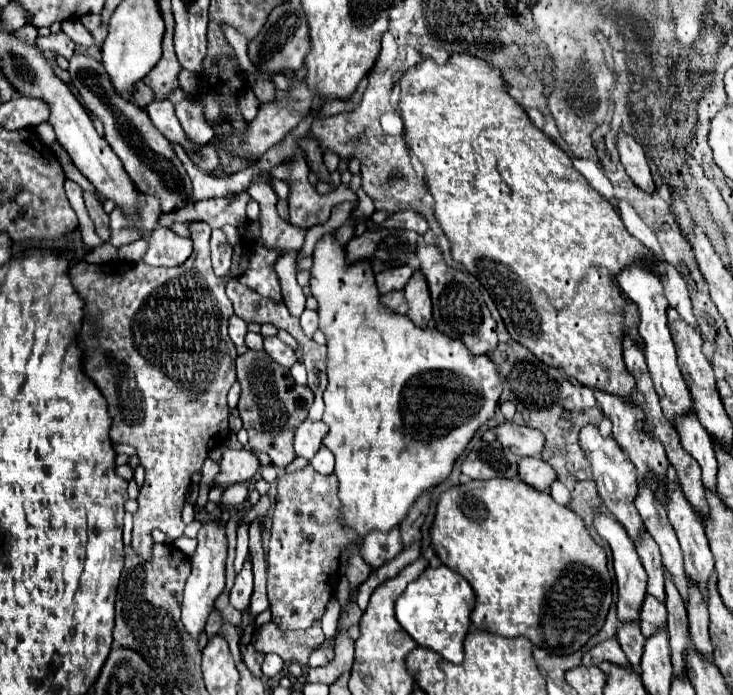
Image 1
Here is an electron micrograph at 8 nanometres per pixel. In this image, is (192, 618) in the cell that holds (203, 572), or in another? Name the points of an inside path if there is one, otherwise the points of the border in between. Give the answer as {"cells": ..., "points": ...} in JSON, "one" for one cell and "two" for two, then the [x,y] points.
{"cells":"one","points":[[193,595]]}

